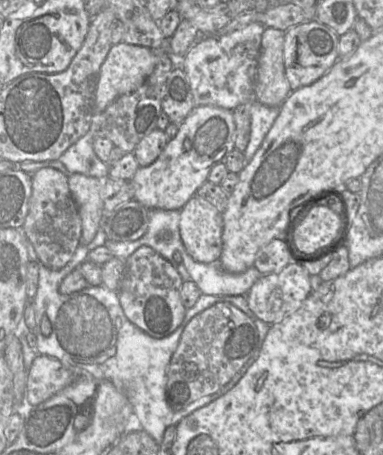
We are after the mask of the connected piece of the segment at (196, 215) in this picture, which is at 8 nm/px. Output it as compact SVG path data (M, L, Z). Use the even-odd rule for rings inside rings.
M194 195L180 210L180 237L187 253L200 263L217 263L222 252L223 217L212 204Z

